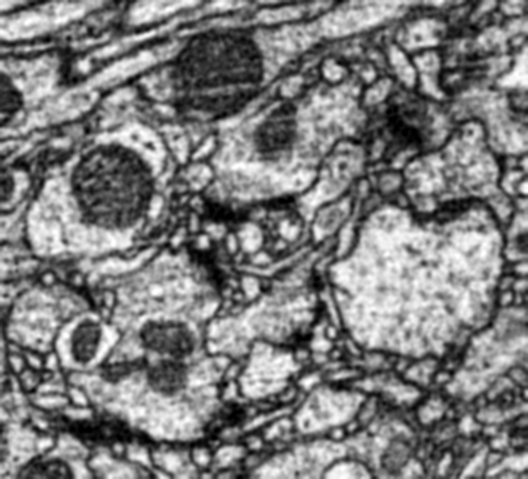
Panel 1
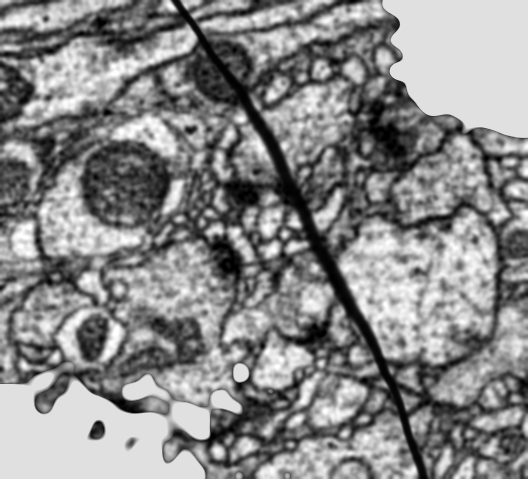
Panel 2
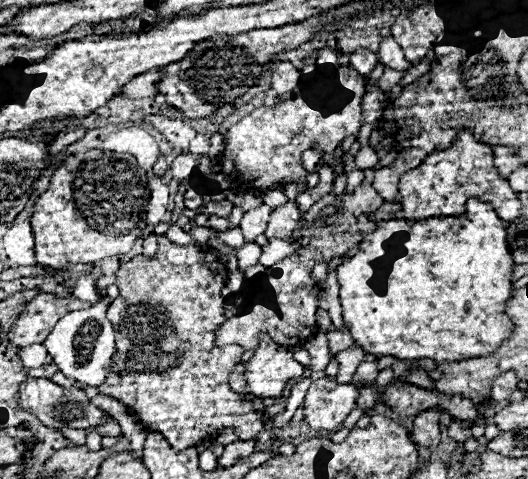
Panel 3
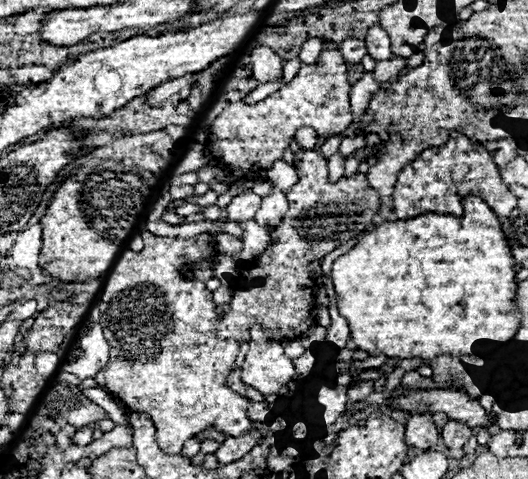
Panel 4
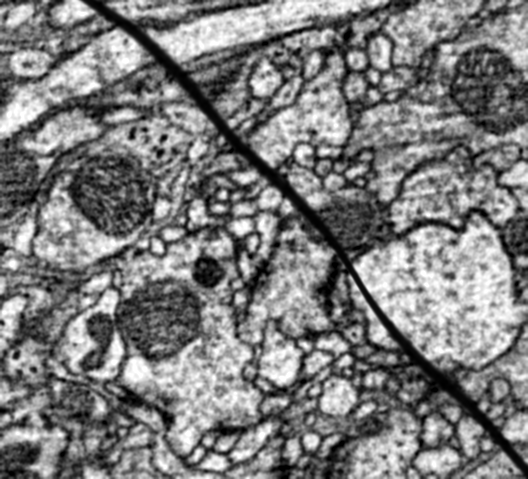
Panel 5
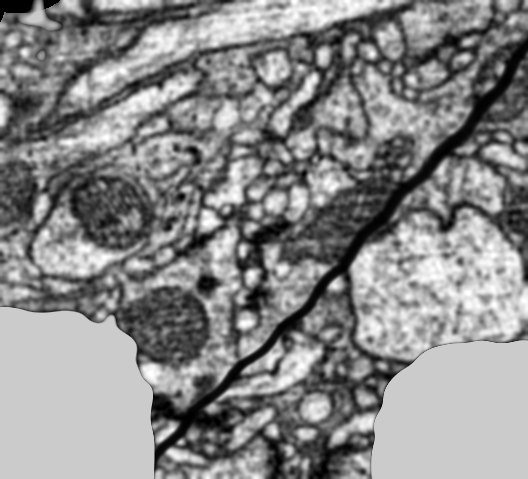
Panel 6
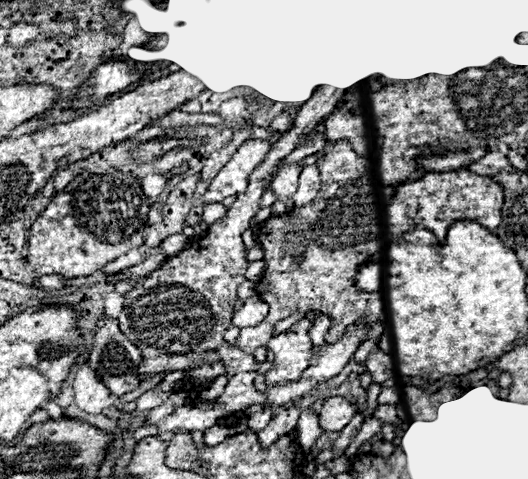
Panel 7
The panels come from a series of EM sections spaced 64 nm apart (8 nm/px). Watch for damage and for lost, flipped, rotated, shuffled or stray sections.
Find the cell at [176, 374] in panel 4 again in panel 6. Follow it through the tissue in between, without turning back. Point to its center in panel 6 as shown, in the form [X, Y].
[177, 321]

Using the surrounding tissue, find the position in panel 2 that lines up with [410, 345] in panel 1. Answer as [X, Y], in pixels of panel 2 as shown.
[399, 350]

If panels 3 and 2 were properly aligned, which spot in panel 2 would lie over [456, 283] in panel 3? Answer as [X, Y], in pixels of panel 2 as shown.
[448, 287]

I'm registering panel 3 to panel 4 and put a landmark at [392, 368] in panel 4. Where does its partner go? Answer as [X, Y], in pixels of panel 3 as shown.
[397, 371]

